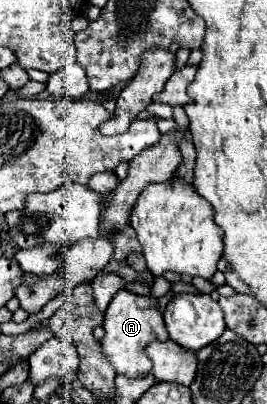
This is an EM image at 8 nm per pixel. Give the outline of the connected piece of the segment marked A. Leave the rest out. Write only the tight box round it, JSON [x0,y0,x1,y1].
[100,290,168,378]

